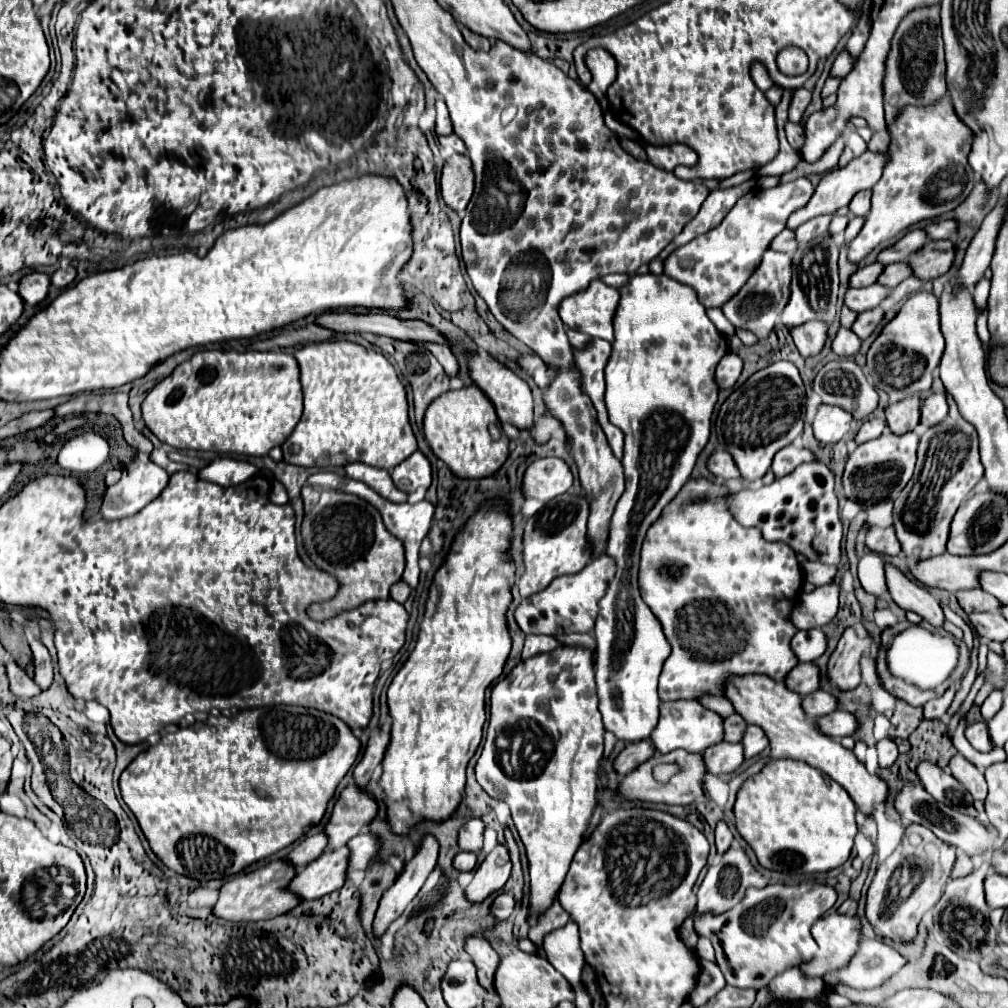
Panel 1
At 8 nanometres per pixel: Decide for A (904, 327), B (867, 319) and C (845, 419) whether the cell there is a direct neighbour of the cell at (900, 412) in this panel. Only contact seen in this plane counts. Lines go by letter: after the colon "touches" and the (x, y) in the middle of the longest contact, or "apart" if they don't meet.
A: touches (911, 395)
B: apart
C: apart

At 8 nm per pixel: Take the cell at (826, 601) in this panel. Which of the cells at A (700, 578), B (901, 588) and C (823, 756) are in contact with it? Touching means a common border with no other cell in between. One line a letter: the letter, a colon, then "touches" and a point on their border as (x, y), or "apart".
A: touches (790, 613)
B: apart
C: apart

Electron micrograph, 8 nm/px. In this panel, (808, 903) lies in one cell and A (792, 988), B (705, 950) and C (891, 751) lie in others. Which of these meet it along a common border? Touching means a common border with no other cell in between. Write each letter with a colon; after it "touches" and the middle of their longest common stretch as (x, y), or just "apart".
A: touches (781, 973)
B: touches (711, 944)
C: apart

